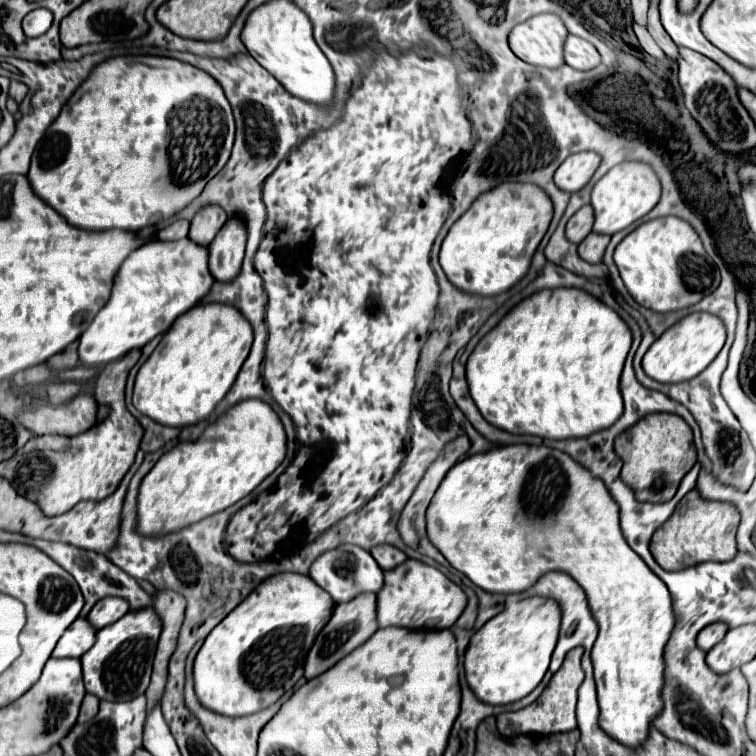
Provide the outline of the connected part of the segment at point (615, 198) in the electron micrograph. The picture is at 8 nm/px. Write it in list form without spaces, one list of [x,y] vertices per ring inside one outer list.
[[[626,161],[612,167],[592,189],[592,207],[594,207],[594,231],[602,235],[614,235],[634,221],[648,215],[660,201],[660,181],[650,165],[638,161]]]

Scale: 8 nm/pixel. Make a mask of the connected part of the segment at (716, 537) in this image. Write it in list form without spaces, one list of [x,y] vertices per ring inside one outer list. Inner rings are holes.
[[[690,491],[676,507],[674,515],[654,533],[650,551],[658,565],[668,571],[686,569],[704,561],[730,561],[736,557],[736,529],[740,513],[730,503],[704,501],[698,491]]]

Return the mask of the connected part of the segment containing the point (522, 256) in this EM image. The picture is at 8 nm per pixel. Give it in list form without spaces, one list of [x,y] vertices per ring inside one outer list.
[[[502,183],[494,191],[488,191],[480,195],[468,213],[464,213],[448,231],[442,249],[440,249],[440,265],[448,277],[448,281],[460,289],[468,291],[472,295],[484,295],[484,297],[496,297],[500,293],[506,293],[512,289],[530,269],[534,251],[538,249],[544,233],[548,231],[548,225],[552,221],[552,201],[548,195],[532,185],[532,183]]]

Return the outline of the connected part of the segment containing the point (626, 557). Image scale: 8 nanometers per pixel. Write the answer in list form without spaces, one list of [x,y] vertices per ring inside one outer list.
[[[506,445],[456,463],[442,479],[426,519],[428,537],[448,563],[488,593],[526,591],[548,571],[566,571],[582,585],[600,627],[592,647],[600,705],[598,723],[620,745],[640,749],[648,739],[652,721],[662,713],[664,647],[672,635],[676,615],[666,583],[628,547],[618,523],[618,505],[606,485],[564,451],[544,445]]]

